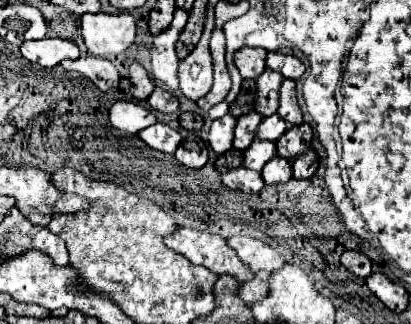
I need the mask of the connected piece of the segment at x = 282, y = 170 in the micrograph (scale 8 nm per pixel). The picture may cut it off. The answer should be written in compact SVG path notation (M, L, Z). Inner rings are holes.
M285 158L269 160L269 164L265 164L265 168L261 170L265 184L285 184L291 178L291 174L293 174L291 162Z

